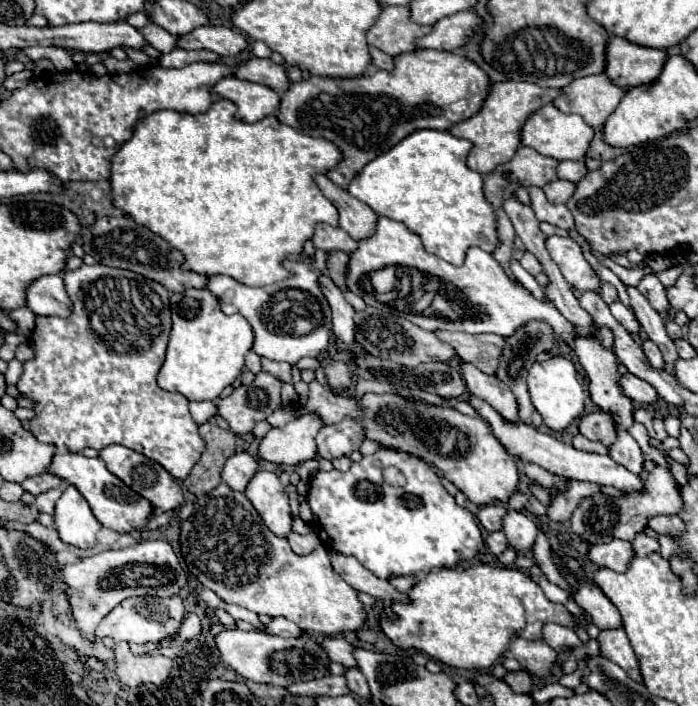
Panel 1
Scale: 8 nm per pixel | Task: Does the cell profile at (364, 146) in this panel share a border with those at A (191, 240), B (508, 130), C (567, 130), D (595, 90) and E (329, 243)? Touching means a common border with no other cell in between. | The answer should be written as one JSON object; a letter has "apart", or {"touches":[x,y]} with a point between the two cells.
{"A":{"touches":[314,137]},"B":{"touches":[473,113]},"C":"apart","D":"apart","E":"apart"}

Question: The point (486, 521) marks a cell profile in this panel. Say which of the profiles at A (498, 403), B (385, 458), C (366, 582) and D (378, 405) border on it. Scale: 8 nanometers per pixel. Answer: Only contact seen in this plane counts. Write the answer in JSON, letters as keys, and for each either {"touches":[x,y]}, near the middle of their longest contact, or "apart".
{"A":"apart","B":{"touches":[479,524]},"C":"apart","D":{"touches":[493,502]}}

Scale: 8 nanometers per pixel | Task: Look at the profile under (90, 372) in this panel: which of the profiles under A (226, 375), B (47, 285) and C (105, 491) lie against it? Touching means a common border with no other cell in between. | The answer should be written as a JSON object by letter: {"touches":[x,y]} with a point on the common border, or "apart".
{"A":{"touches":[165,355]},"B":{"touches":[67,296]},"C":{"touches":[72,451]}}

